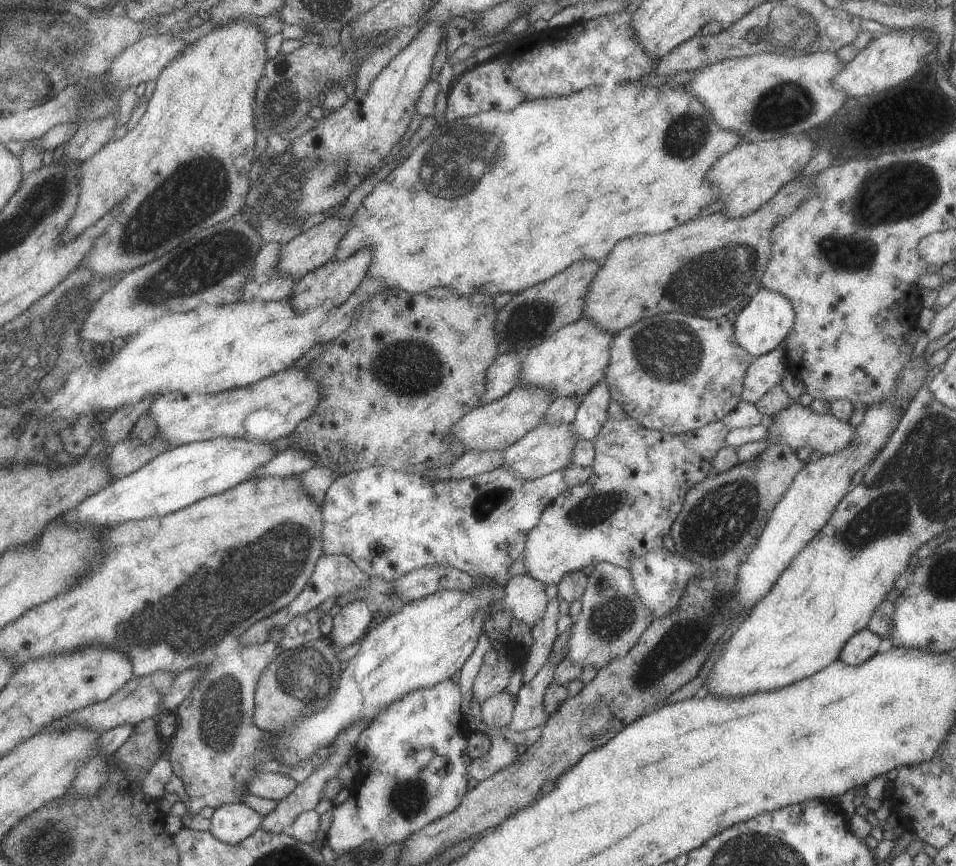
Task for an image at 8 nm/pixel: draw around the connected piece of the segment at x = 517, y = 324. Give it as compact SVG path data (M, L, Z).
M581 259L551 278L515 293L504 306L497 310L494 327L496 341L499 343L498 354L515 351L522 359L531 347L549 338L562 326L574 323L583 317L588 288L600 266L600 261Z

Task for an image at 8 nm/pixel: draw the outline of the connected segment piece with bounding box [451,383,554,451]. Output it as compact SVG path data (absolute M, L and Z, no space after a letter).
M525 383L515 385L501 398L479 405L467 414L464 414L451 427L452 435L459 442L462 442L467 450L505 450L510 444L519 440L541 422L553 399L554 396L549 389L537 388Z

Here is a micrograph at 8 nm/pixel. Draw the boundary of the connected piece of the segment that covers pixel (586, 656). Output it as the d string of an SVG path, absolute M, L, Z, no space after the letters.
M599 563L586 576L580 598L580 611L572 619L565 657L582 668L593 664L596 670L612 658L622 657L653 621L651 611L635 592L630 572L623 567Z

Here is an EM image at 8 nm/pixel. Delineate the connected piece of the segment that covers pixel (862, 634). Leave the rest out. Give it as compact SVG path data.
M869 629L858 630L841 647L838 659L846 665L857 666L871 658L886 646L886 641L873 634Z

